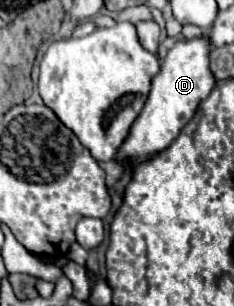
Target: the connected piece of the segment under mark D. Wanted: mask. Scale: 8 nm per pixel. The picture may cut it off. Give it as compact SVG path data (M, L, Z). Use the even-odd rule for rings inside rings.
M201 35L195 39L183 39L177 41L167 57L161 61L161 71L153 77L151 93L147 97L147 103L143 111L139 113L137 121L131 127L131 133L127 141L119 149L119 161L127 165L127 161L145 161L153 157L153 153L159 153L161 149L169 147L171 141L177 137L177 133L189 123L193 113L197 111L197 105L211 93L215 87L215 77L209 67L209 37Z

